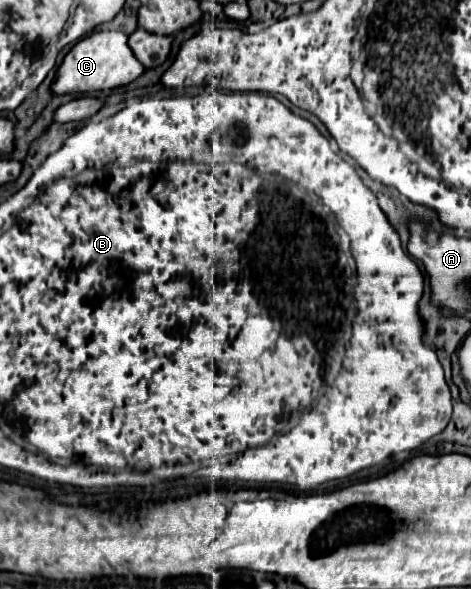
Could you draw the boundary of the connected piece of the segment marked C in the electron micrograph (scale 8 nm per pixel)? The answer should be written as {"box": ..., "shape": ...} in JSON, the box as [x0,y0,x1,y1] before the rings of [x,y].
{"box":[51,30,143,94],"shape":[[[101,30],[91,36],[79,40],[69,54],[63,58],[63,64],[57,72],[57,78],[51,86],[55,94],[67,92],[95,92],[95,90],[111,90],[117,86],[125,86],[143,74],[143,64],[135,58],[127,44],[127,34],[119,30]]]}

